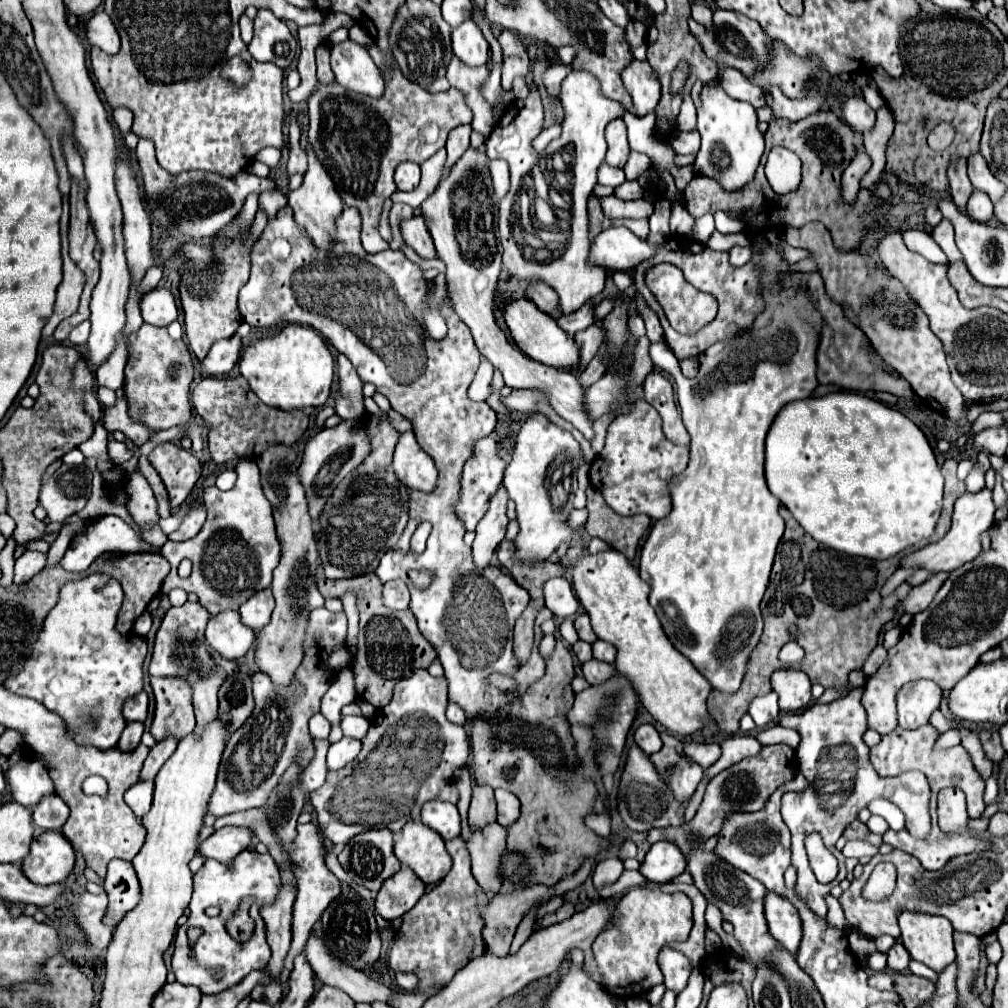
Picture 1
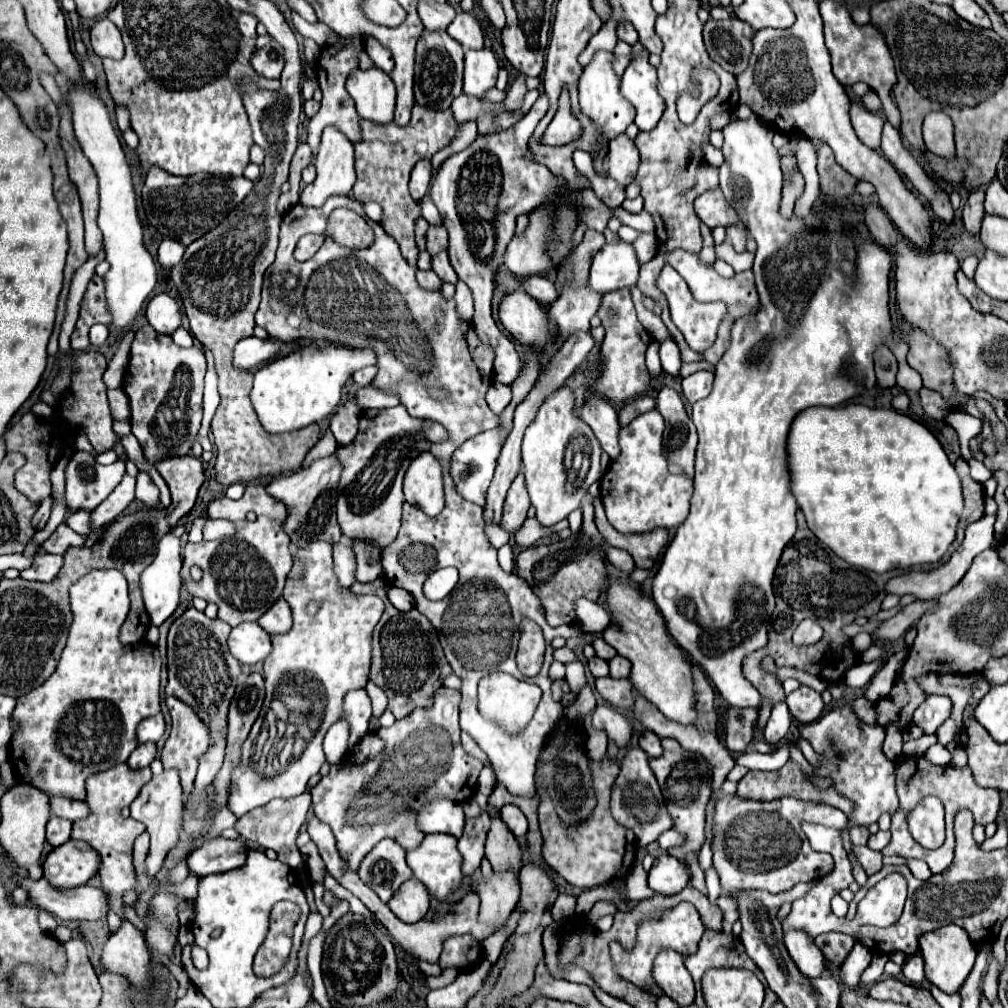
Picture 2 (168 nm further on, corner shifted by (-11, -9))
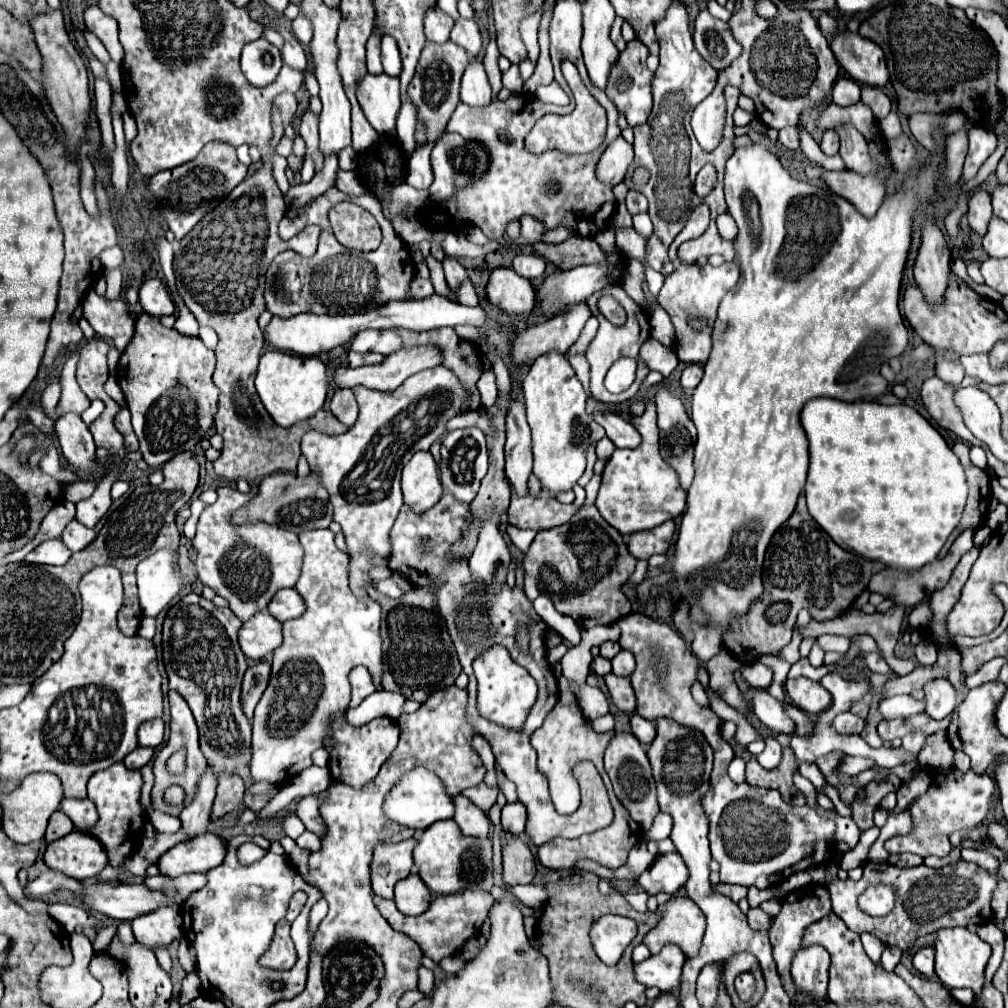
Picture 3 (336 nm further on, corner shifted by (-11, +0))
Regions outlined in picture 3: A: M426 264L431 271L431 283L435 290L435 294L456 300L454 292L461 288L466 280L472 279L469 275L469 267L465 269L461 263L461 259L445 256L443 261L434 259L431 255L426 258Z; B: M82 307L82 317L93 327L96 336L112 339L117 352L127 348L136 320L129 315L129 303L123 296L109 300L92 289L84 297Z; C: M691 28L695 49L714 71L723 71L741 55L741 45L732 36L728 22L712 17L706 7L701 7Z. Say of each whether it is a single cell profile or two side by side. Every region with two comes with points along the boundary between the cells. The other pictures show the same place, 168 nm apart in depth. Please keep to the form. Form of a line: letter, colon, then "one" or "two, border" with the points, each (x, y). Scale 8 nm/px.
A: two, border (442, 261), (441, 264), (447, 286), (453, 292)
B: one
C: one

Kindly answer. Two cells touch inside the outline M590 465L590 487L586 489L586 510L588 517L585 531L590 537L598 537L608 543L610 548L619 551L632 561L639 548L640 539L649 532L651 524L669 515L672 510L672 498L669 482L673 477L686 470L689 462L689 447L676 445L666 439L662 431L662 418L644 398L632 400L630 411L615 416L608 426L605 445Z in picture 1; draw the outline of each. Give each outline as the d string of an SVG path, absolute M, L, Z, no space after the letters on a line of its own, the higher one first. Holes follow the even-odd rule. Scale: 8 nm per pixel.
M644 398L632 400L628 413L615 416L604 448L595 456L590 465L590 485L600 491L612 511L623 516L648 515L653 522L671 513L669 482L686 470L689 447L666 439L660 414Z
M591 486L586 489L588 517L585 531L590 537L598 537L610 548L619 551L632 561L639 548L640 539L649 532L651 521L648 515L618 515L604 502L604 496Z

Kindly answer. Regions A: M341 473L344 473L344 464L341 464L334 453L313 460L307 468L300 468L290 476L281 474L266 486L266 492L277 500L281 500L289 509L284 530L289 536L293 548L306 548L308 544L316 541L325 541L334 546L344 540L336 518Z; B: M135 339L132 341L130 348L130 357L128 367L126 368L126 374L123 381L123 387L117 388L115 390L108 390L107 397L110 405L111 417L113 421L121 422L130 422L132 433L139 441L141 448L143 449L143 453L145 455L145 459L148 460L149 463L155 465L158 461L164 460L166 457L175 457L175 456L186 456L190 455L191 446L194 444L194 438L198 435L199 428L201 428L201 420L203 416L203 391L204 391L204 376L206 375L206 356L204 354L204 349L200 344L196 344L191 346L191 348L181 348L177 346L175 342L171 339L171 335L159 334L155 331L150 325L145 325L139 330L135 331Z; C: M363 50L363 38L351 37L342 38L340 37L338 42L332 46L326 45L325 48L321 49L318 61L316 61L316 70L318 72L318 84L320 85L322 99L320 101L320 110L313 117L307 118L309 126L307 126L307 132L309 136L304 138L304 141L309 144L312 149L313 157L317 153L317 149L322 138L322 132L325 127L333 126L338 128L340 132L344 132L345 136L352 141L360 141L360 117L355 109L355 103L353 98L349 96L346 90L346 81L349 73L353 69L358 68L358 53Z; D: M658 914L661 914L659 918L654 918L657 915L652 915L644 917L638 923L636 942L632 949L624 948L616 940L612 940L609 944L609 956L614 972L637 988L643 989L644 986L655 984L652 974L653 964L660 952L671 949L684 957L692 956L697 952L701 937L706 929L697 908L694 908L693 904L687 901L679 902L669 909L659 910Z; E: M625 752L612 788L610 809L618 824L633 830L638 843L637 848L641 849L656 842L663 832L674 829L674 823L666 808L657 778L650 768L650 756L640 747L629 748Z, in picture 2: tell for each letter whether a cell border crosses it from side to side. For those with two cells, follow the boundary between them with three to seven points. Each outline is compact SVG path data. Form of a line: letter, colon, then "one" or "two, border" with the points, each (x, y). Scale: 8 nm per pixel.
A: one
B: two, border (122, 387), (128, 398), (130, 421)
C: one
D: one
E: one

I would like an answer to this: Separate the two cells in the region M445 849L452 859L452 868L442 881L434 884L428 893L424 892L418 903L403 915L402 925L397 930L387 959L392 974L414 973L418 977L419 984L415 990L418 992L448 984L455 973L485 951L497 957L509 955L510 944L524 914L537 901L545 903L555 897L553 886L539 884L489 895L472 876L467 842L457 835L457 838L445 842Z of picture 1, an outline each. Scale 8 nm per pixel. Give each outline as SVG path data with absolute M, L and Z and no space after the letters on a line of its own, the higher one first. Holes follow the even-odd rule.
M457 835L457 838L445 842L445 849L448 850L452 859L452 868L442 881L434 884L428 893L424 892L418 903L403 915L402 925L397 930L395 942L387 959L387 962L390 962L392 974L395 972L414 973L418 977L419 984L415 990L418 992L448 984L455 973L464 968L472 958L477 958L487 951L482 936L483 920L480 909L489 901L490 895L480 888L472 876L471 857L470 852L467 851L467 842Z
M539 884L527 888L520 886L517 890L511 890L508 893L499 892L490 895L489 901L487 901L486 905L480 909L483 920L482 936L485 940L487 951L497 955L497 957L505 957L505 955L509 955L510 944L512 943L518 924L522 921L524 914L526 914L537 901L543 900L545 903L554 897L555 892L553 886L548 887Z

